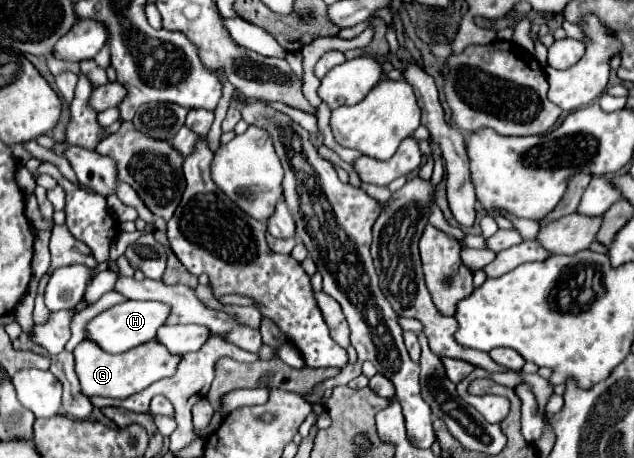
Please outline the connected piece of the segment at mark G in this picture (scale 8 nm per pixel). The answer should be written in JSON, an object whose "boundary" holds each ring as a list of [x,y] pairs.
{"boundary":[[[82,341],[74,349],[74,355],[76,355],[74,371],[80,381],[80,391],[86,397],[114,397],[114,399],[126,399],[126,397],[142,391],[144,387],[152,385],[158,379],[172,377],[176,373],[176,365],[180,361],[178,355],[172,355],[166,347],[162,347],[160,343],[154,343],[154,341],[132,347],[130,351],[124,351],[120,355],[108,355],[106,351],[100,351],[100,347],[96,347],[96,343]]]}

